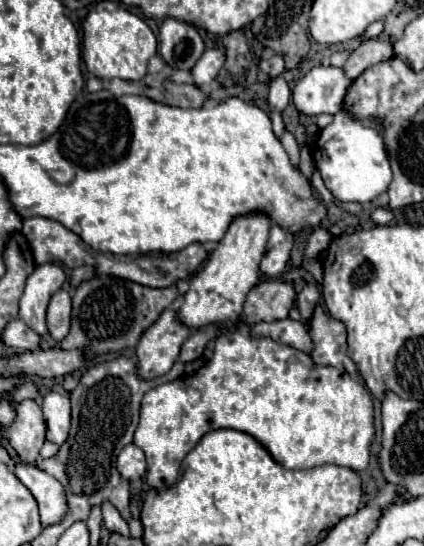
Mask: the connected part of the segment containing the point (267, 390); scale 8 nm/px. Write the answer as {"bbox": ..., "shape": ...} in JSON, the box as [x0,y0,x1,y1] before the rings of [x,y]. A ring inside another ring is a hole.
{"bbox":[135,322,375,488],"shape":[[[239,322],[237,328],[221,332],[215,340],[213,358],[193,376],[181,376],[173,382],[149,390],[141,402],[141,422],[135,440],[147,456],[147,484],[151,488],[169,488],[179,478],[181,460],[201,440],[203,434],[217,428],[235,428],[257,438],[269,454],[289,470],[309,470],[323,464],[339,464],[363,470],[369,464],[369,448],[375,438],[373,400],[367,388],[351,378],[345,370],[317,366],[313,360],[271,338],[251,340],[249,326]]]}

